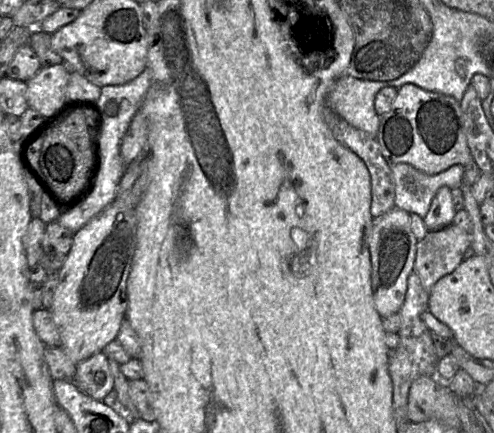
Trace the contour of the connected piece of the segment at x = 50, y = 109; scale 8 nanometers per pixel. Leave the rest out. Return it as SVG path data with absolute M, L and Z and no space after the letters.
M65 64L41 67L38 73L26 82L28 106L43 117L52 114L66 98L69 76L70 70Z

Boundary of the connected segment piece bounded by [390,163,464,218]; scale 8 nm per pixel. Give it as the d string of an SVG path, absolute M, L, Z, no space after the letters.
M406 163L390 165L395 182L395 207L424 218L431 202L443 186L451 189L463 182L464 166L455 164L448 169L429 175Z

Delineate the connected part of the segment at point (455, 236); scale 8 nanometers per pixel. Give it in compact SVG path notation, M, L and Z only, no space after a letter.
M455 225L428 231L427 235L417 243L414 272L420 278L423 288L430 292L436 282L452 273L463 261L465 250L471 246L471 230L465 231Z

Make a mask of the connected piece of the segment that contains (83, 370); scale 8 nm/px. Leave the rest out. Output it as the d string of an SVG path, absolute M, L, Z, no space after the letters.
M98 352L77 365L76 386L91 398L103 401L114 389L114 378L108 358Z

